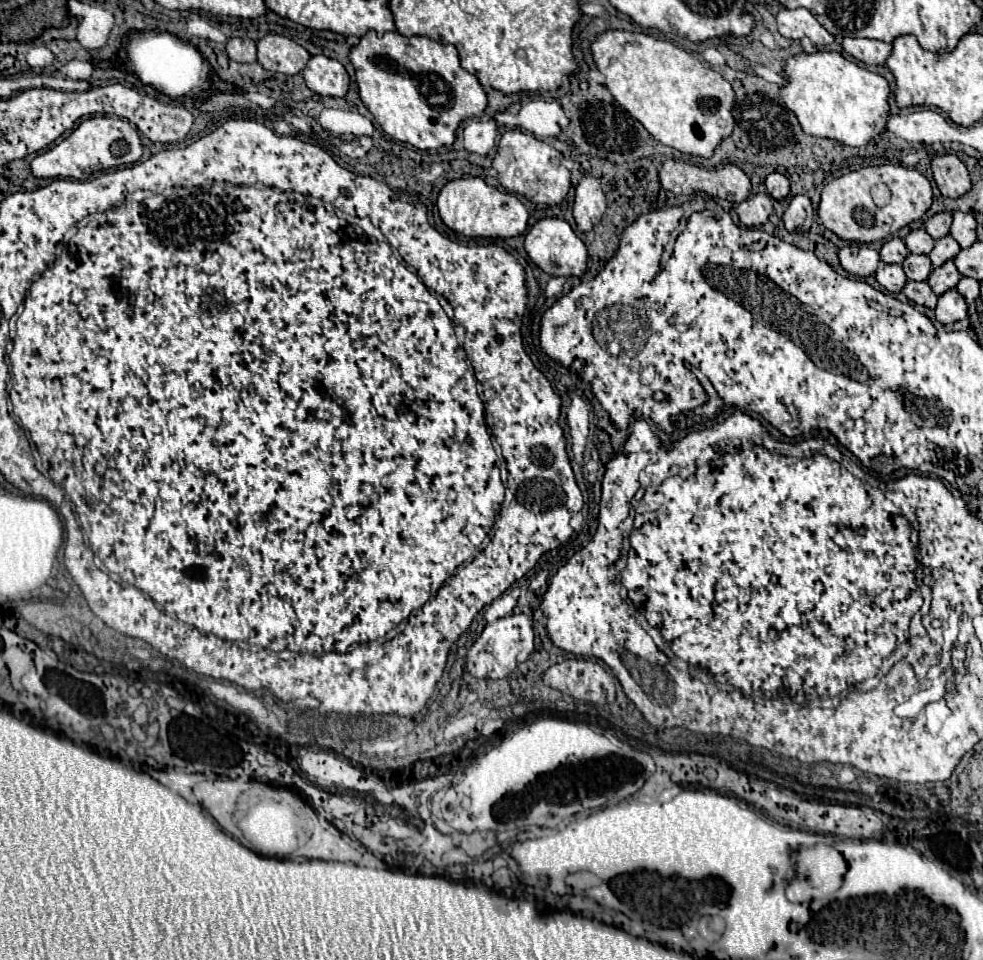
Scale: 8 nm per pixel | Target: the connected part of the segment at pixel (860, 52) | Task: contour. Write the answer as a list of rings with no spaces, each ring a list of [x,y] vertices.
[[[845,37],[843,39],[843,49],[855,57],[857,61],[865,65],[885,65],[887,57],[893,51],[891,43],[875,41],[875,39],[855,39],[855,37]]]

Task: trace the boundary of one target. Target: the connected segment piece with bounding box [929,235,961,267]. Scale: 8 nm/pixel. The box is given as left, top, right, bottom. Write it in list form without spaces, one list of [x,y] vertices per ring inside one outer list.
[[[947,235],[947,237],[943,237],[943,239],[939,239],[939,241],[935,243],[929,259],[931,259],[933,267],[941,267],[945,261],[951,261],[951,259],[959,253],[959,249],[961,249],[961,247],[957,245],[957,241],[955,241],[951,235]]]

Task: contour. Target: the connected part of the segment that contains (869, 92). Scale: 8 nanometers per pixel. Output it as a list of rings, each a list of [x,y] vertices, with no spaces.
[[[835,51],[795,55],[785,65],[787,85],[781,89],[785,105],[797,115],[803,131],[835,139],[849,147],[865,147],[885,131],[891,87],[885,77],[871,73]]]

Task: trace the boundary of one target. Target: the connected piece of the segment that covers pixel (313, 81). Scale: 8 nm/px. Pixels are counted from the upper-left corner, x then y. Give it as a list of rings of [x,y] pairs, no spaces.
[[[315,55],[307,63],[303,77],[307,87],[323,97],[345,97],[349,91],[349,73],[343,69],[343,65],[335,59],[329,59],[325,55]]]

